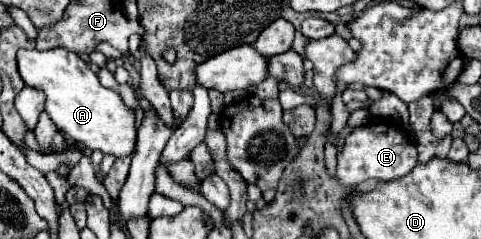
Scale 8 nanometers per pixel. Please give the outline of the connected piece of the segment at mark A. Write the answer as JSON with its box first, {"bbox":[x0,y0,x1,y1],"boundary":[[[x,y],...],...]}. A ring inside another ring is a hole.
{"bbox":[18,48,136,158],"boundary":[[[66,48],[54,50],[18,50],[18,72],[26,86],[46,94],[46,112],[58,130],[86,148],[114,154],[116,158],[132,152],[136,142],[136,126],[132,110],[122,102],[120,94],[104,88],[90,66]]]}

